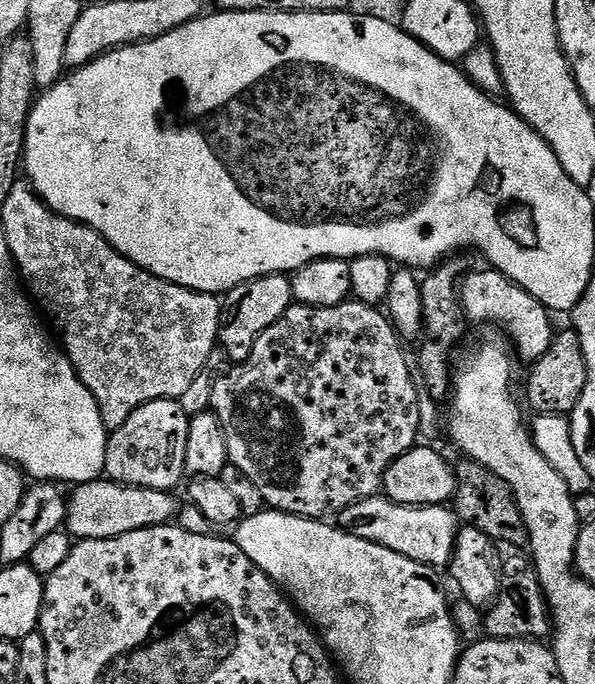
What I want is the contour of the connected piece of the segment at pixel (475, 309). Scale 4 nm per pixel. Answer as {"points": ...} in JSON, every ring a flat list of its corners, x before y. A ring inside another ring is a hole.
{"points":[[484,266,469,272,459,285,459,295,469,317,489,316,494,323,501,324,512,335,510,344,519,359,521,356,522,359,528,360,527,362,535,362,550,350,554,329,552,330,553,317,549,309,545,308,542,302,535,300,526,289,518,287,511,278,503,276,495,268]]}

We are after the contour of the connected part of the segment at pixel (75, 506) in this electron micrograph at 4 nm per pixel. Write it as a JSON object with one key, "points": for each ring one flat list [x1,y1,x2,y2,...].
{"points":[[107,478,77,484,68,496,66,531,69,536,82,541,105,540,134,530,155,528,157,524,169,523,177,515,174,497,172,492,130,488]]}

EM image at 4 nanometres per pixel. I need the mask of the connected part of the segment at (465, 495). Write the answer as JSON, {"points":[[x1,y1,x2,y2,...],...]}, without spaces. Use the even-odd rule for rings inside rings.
{"points":[[465,459,464,464,457,463,456,469,456,495,454,497,454,511,461,525,482,530,491,540,501,545,528,544,528,527,518,510,516,495,512,487,494,474,486,466,476,460]]}

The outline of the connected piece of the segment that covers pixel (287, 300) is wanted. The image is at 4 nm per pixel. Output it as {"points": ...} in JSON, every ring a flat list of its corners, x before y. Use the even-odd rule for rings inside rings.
{"points":[[287,275,260,276,256,280,247,280,227,293,222,304,220,318,219,347,232,364,241,364,246,358,250,358,250,350,254,350,254,342,286,314,294,301,292,298,292,281]]}

